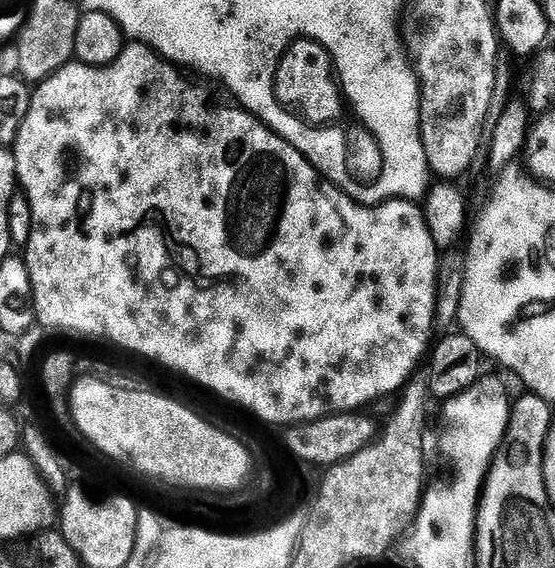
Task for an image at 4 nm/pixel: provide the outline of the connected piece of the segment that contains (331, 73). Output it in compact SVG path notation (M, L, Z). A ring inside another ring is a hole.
M296 35L290 41L298 41L298 43L292 45L292 49L282 57L280 65L276 61L276 67L272 71L272 93L274 93L272 99L274 99L274 105L286 117L296 121L298 127L304 127L306 131L312 131L312 133L322 133L324 129L328 129L330 117L334 117L334 113L338 113L338 109L330 109L330 93L340 93L340 89L346 89L346 87L338 87L338 77L344 77L344 75L342 75L342 71L336 71L336 55L332 53L332 49L324 41L320 41L318 37Z

